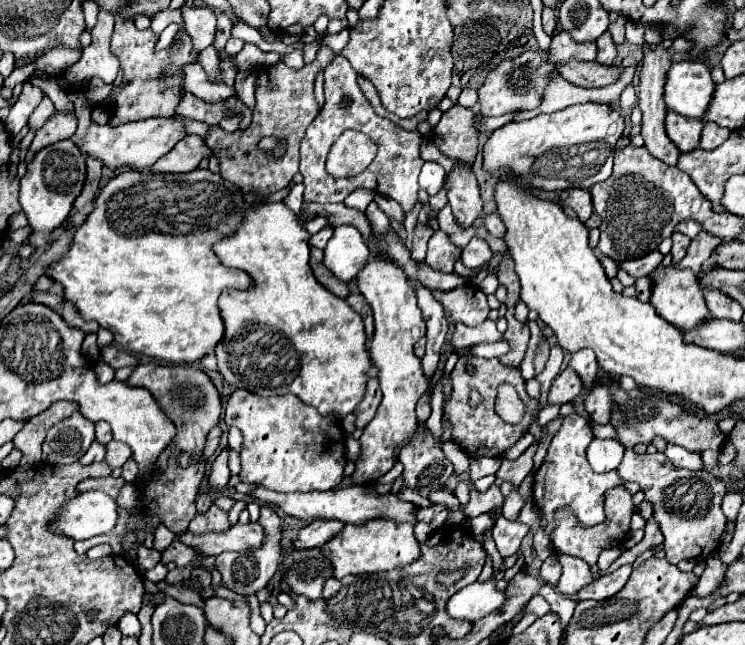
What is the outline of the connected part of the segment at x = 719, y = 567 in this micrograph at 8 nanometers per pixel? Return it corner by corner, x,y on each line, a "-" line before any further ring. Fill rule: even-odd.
708,557
706,561
706,571
702,573
700,581
698,581
698,587
694,587
694,595
696,597
706,597
710,593
716,591
716,585
722,583
724,575
728,571
728,565
720,561
720,557

